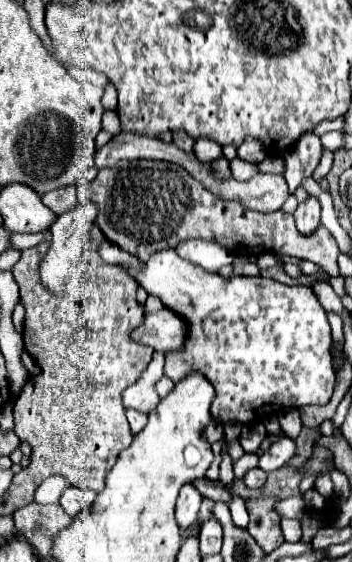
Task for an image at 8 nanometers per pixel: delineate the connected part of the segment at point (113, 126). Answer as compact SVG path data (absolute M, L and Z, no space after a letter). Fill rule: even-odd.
M111 109L111 111L105 111L105 113L103 113L103 129L105 129L105 131L109 131L111 135L121 133L121 121L119 121L119 115L117 115L117 111L115 111L115 109Z

